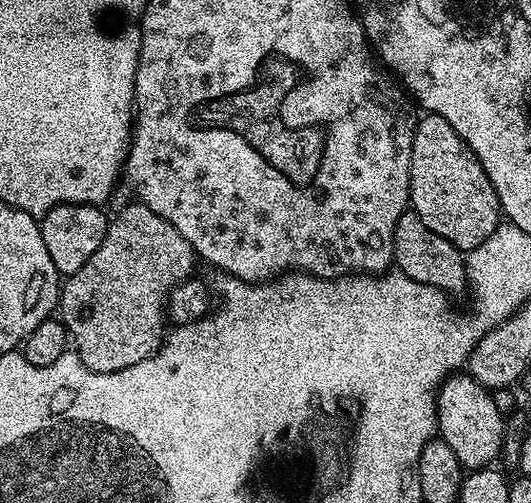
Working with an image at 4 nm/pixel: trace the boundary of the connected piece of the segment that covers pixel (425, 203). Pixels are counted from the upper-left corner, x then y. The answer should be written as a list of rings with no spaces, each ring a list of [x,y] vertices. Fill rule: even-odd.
[[[426,112],[424,116],[418,120],[411,151],[409,199],[412,212],[417,213],[419,219],[423,219],[423,223],[435,231],[435,235],[443,235],[443,239],[447,239],[455,248],[462,251],[474,249],[496,234],[503,221],[503,207],[481,161],[471,151],[469,144],[458,135],[455,127],[451,127],[451,123],[447,123],[447,119],[437,113]]]

